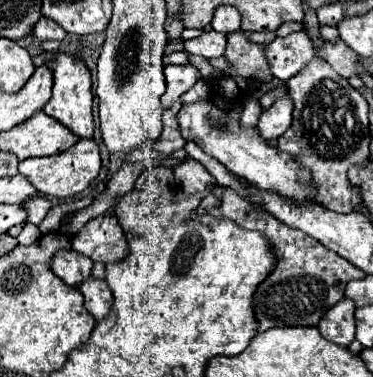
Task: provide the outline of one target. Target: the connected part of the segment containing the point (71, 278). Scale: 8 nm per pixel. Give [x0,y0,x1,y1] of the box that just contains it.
[51,250,93,286]

